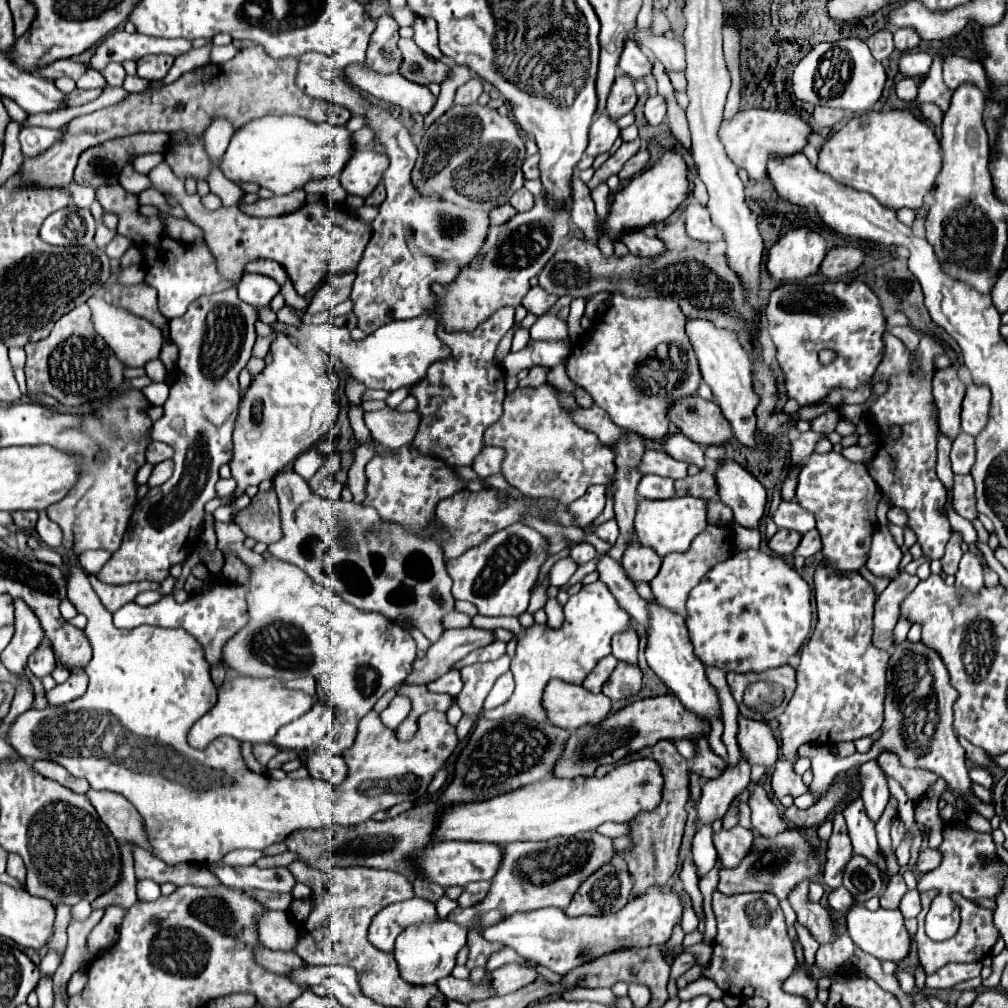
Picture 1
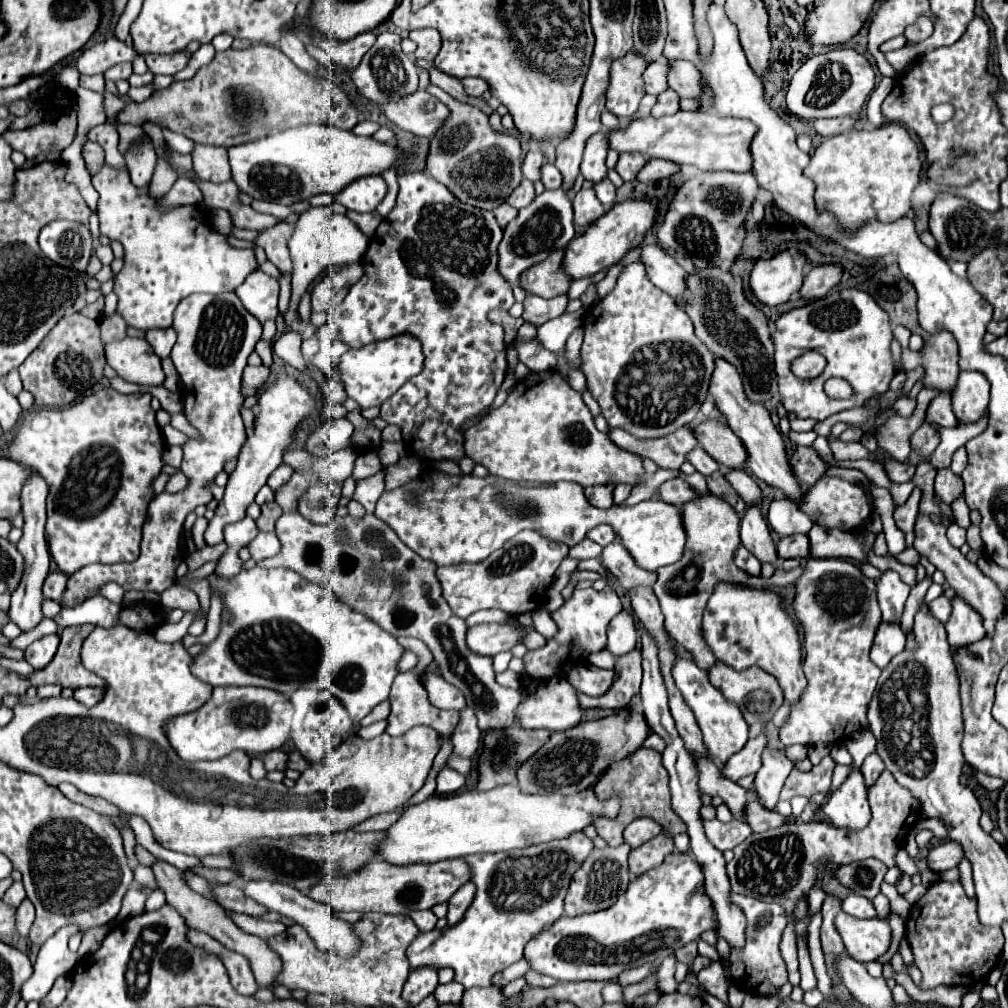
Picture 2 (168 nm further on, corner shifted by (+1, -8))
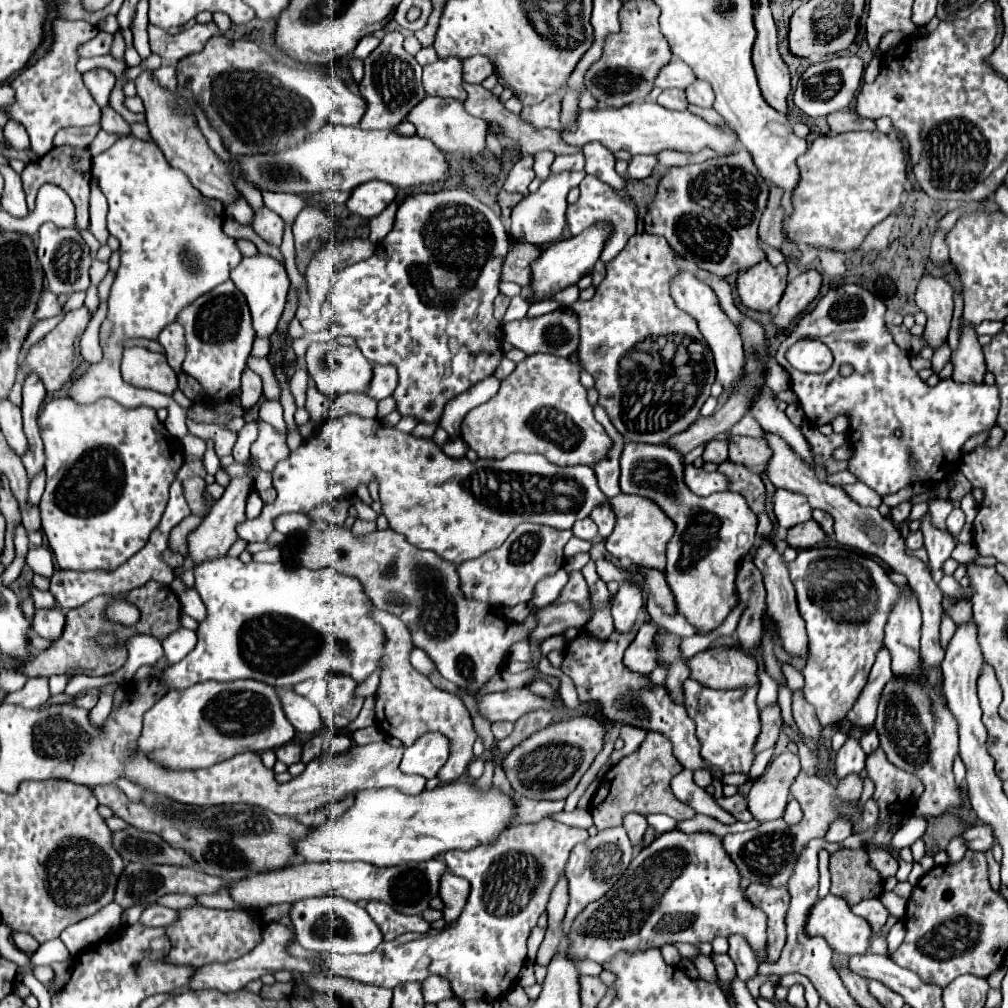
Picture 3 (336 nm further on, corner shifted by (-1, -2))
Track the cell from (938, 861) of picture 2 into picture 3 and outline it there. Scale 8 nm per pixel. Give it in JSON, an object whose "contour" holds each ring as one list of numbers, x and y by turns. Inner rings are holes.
{"contour":[[990,825,970,827,968,831,964,831,964,839,968,841,968,849,976,849,976,851,988,851,996,841]]}

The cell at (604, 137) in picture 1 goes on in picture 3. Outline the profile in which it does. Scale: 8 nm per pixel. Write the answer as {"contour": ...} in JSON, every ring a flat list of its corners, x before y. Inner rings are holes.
{"contour":[[592,143,592,145,584,145,582,151,586,157,586,173,596,175,600,181,608,183,614,189,626,187,626,177,616,173,614,169,616,159,612,153,608,153,608,149,604,149,600,143]]}

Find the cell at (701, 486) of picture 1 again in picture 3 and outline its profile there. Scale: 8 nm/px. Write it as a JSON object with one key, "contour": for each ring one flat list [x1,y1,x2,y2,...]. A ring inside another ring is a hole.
{"contour":[[724,461,720,463,720,473,724,473,732,481,732,491,738,491,740,495,746,497,748,505,754,509,754,513,766,511,766,487,760,479,760,475,750,473,744,465]]}

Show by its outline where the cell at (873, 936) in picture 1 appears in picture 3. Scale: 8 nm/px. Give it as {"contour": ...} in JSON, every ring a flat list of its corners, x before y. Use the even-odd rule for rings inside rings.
{"contour":[[826,895,824,899,818,899,814,903,814,907,808,911,806,917,806,925,804,925,804,933,808,937,822,937,832,951,842,953,842,955,860,955,866,953,870,947,870,925,868,921,864,921,862,917,856,917,848,903,842,897,836,895]]}

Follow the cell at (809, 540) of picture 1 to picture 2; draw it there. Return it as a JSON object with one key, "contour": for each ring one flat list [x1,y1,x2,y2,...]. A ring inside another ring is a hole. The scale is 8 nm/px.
{"contour":[[814,525,808,537,810,537,810,557,812,559,868,561,868,551,872,549,876,535,870,531,862,535,844,533,844,531,826,531]]}

